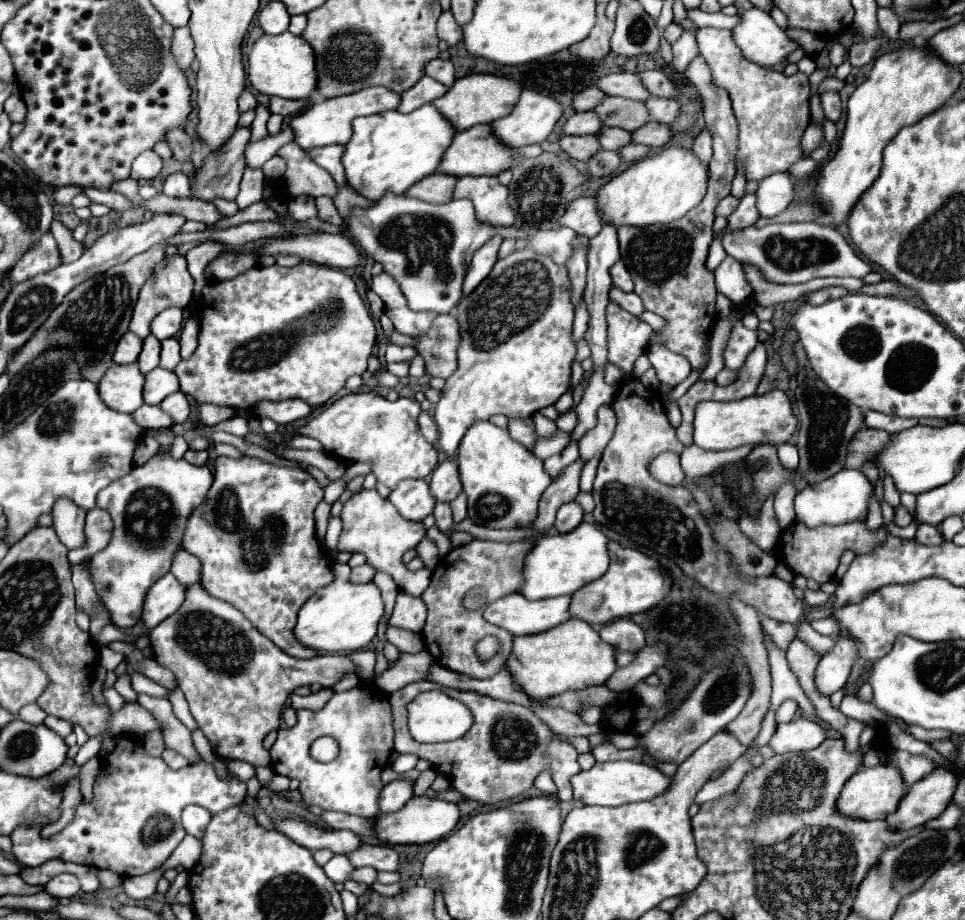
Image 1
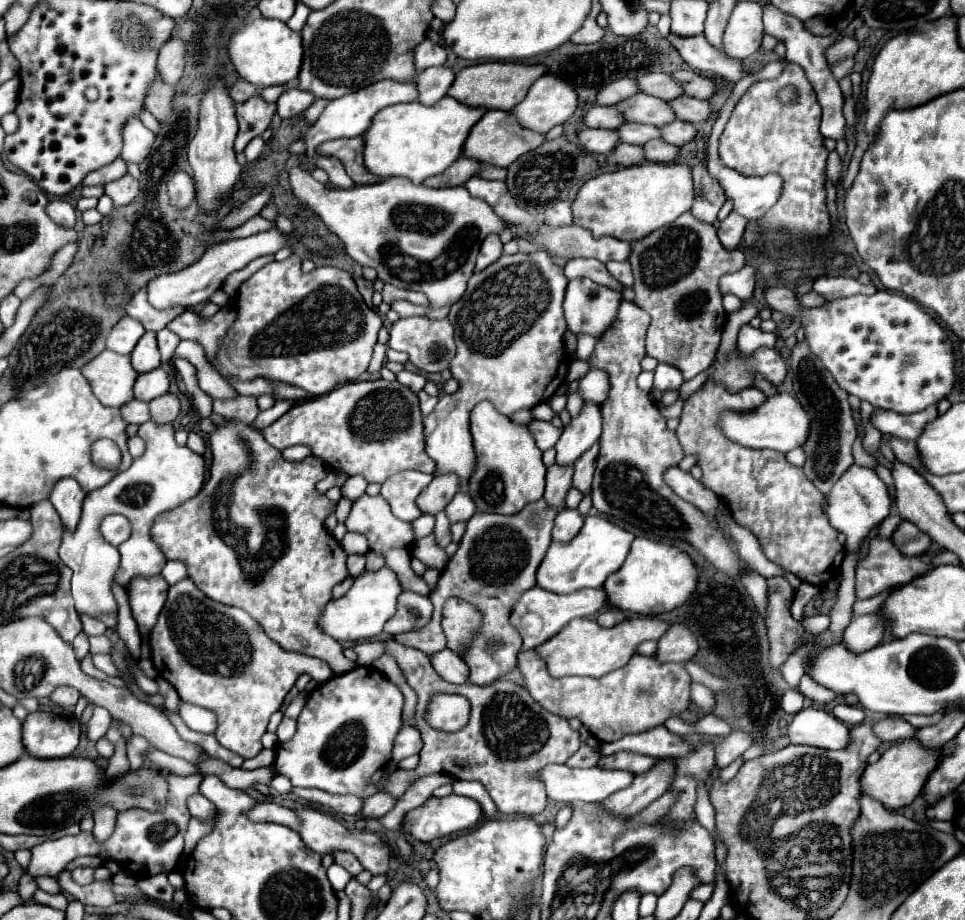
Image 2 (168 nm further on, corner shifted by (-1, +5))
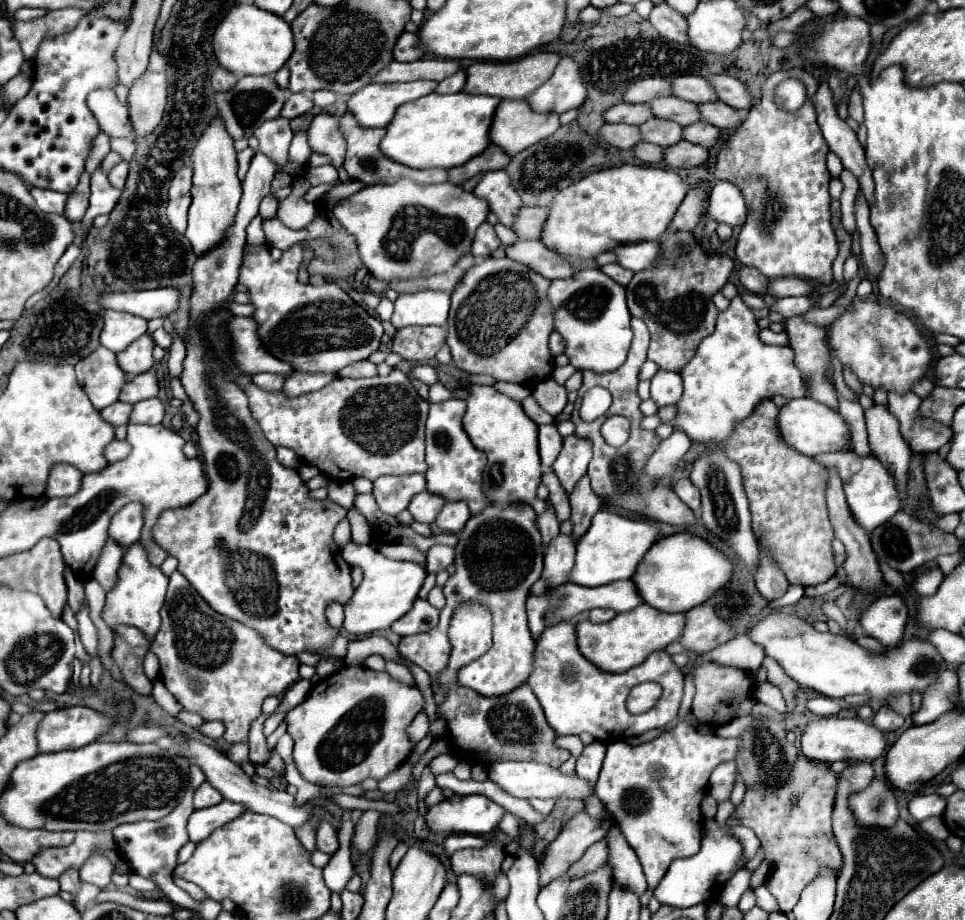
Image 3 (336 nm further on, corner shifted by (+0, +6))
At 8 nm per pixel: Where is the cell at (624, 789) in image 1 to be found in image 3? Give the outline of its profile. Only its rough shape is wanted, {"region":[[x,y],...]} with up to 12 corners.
{"region":[[496,762],[488,780],[516,798],[578,798],[588,782],[538,762]]}

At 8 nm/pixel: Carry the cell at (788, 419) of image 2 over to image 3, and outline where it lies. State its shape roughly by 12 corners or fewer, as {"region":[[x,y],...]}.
{"region":[[812,398],[778,414],[782,438],[816,456],[852,448],[838,410]]}

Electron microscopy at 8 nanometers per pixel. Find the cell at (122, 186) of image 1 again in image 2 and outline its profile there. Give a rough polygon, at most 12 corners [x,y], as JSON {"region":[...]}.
{"region":[[123,159],[91,171],[83,186],[107,185],[127,173]]}

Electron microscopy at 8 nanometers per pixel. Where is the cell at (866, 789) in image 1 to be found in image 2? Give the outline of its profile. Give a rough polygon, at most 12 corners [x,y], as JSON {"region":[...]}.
{"region":[[895,743],[865,767],[861,793],[889,811],[921,793],[939,751]]}

